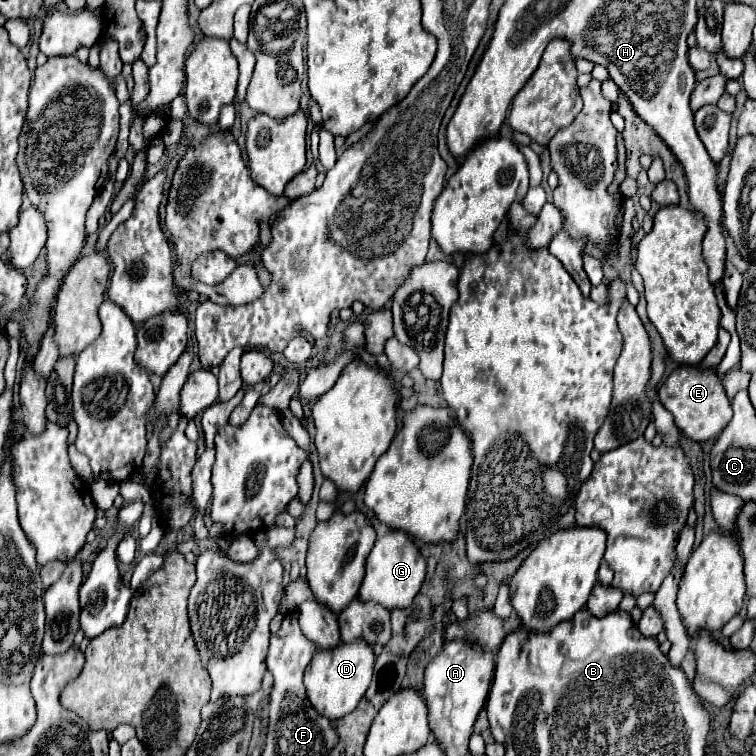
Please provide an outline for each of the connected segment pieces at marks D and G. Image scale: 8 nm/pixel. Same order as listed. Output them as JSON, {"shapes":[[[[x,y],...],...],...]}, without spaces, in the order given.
{"shapes":[[[[340,644],[332,652],[316,652],[304,672],[304,686],[310,704],[330,722],[350,714],[362,700],[374,670],[374,652],[366,644]]],[[[390,530],[382,538],[376,540],[368,560],[366,560],[366,576],[360,586],[358,598],[362,602],[376,602],[382,604],[386,610],[408,608],[414,596],[420,592],[420,586],[426,576],[426,560],[420,556],[418,548],[410,540],[406,532]]]]}

